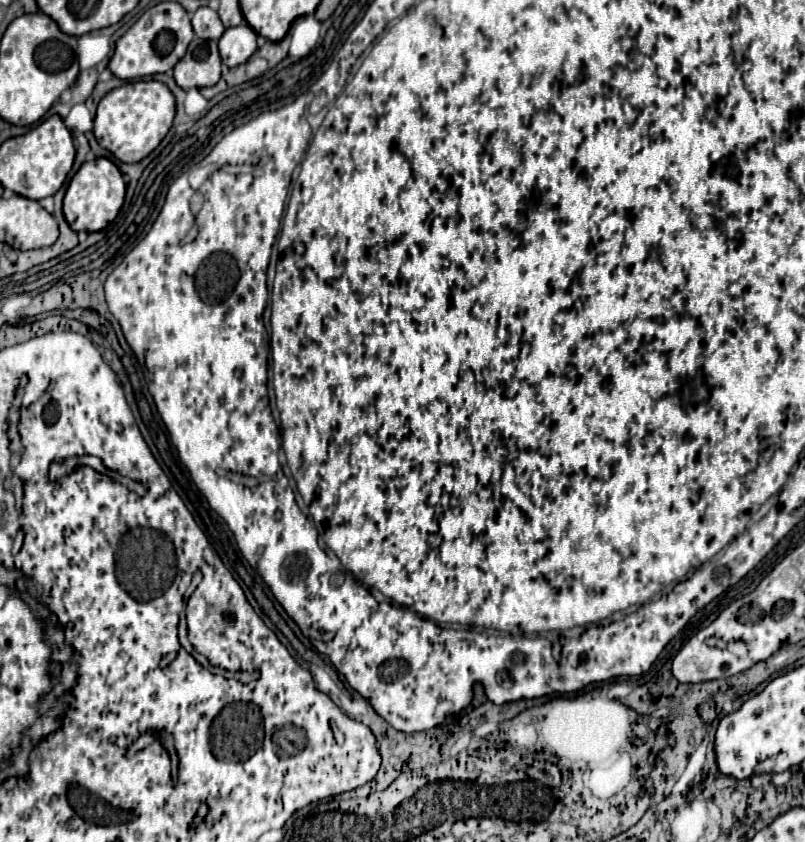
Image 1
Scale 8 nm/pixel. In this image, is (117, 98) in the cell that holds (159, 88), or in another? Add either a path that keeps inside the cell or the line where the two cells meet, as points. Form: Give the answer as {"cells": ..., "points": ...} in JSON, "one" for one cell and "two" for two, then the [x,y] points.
{"cells":"one","points":[[139,88]]}

